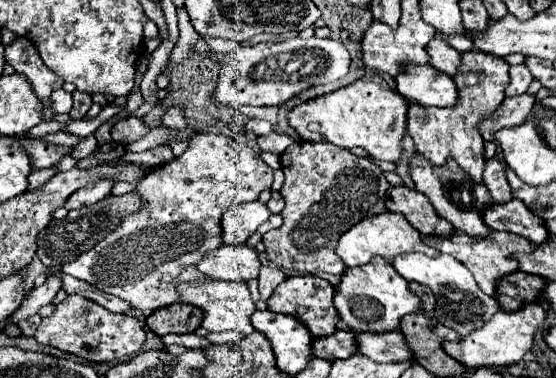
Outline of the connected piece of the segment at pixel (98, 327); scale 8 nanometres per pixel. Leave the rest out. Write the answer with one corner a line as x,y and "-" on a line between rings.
72,294
56,306
56,312
50,318
42,318
42,324
34,332
34,338
38,344
58,348
88,362
112,362
138,354
146,340
146,334
136,318
128,314
114,314
84,296

